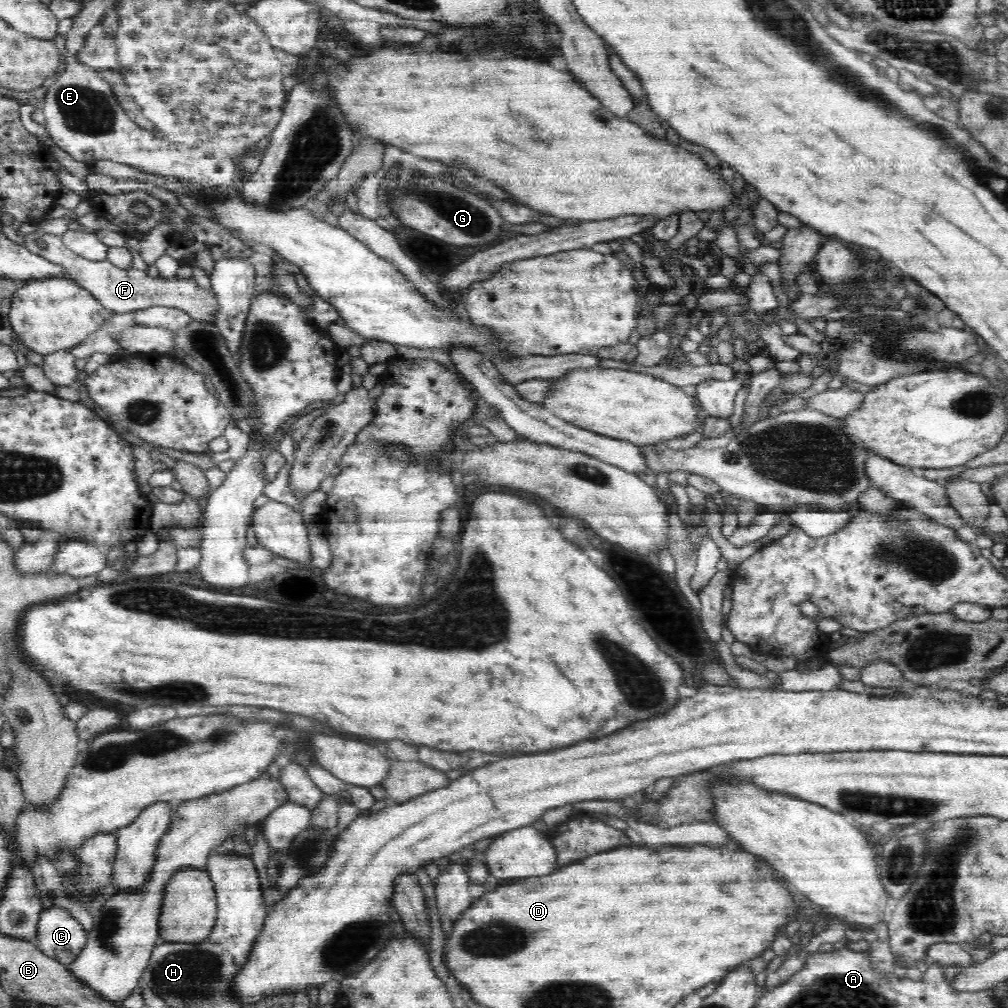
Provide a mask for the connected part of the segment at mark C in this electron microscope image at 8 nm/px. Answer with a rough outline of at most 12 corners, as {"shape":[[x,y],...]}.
{"shape":[[62,907],[43,909],[37,947],[70,964],[88,942]]}

